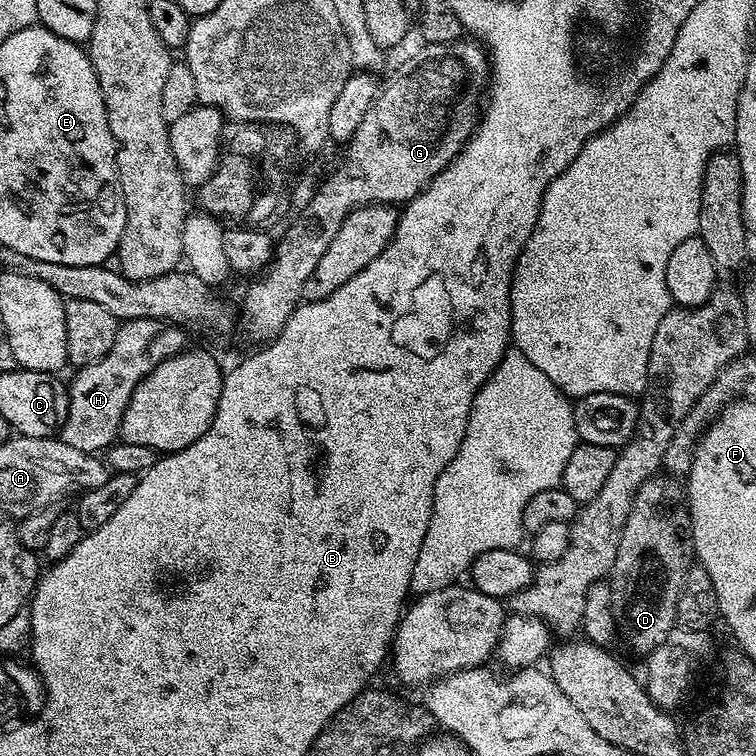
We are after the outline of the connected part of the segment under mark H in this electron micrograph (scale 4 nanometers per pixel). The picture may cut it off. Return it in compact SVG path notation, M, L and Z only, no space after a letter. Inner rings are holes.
M126 320L116 329L114 346L110 346L101 360L79 369L68 389L68 412L58 429L59 439L74 450L93 454L112 447L120 434L122 414L134 394L135 388L151 374L163 360L185 351L183 327L162 320Z

